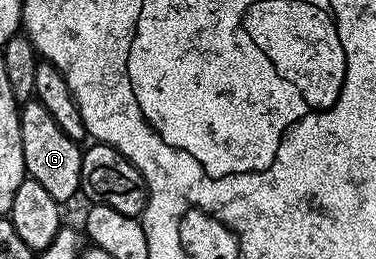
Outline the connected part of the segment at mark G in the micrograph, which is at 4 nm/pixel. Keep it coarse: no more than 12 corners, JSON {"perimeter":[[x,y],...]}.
{"perimeter":[[34,99],[19,111],[23,168],[66,203],[83,149]]}

